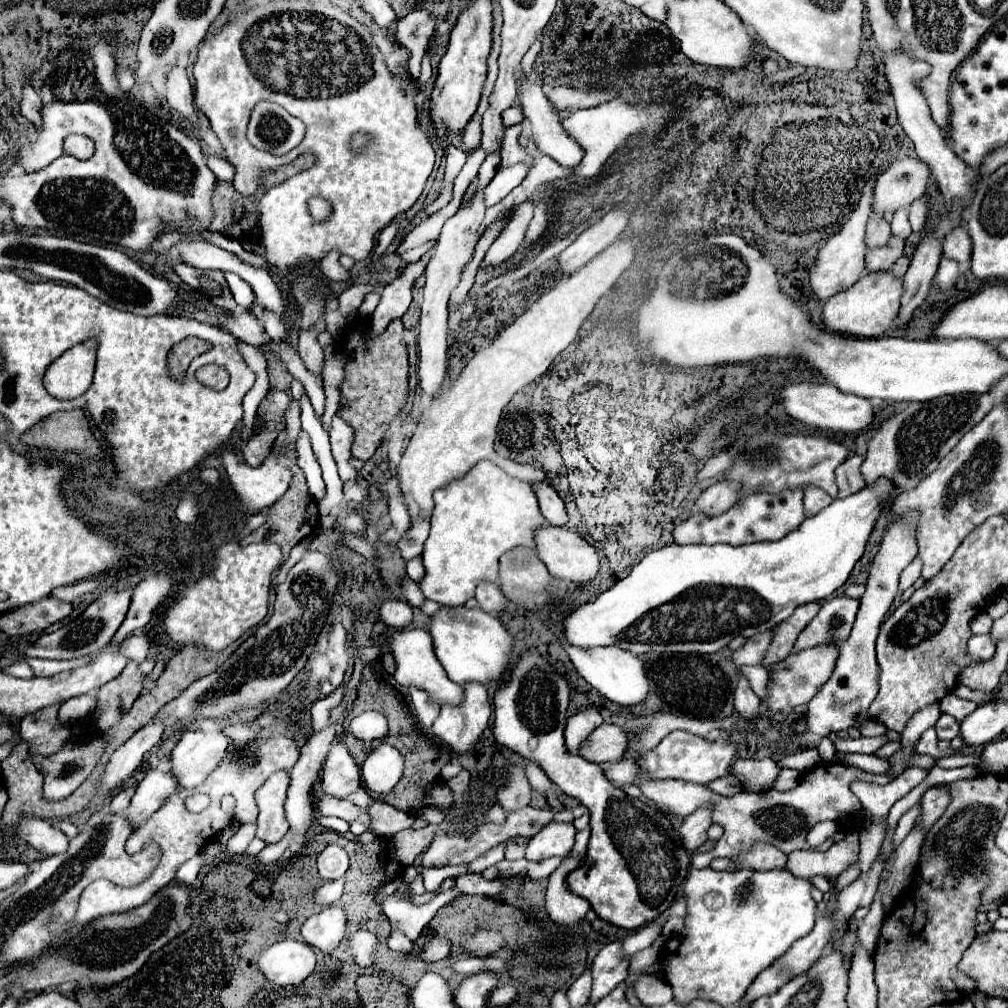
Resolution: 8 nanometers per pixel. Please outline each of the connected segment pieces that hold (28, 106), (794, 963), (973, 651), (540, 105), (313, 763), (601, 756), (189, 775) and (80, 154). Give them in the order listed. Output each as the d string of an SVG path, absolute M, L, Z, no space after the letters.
M34 93L34 95L26 95L22 99L22 115L28 117L28 121L32 121L36 125L36 129L40 129L40 107L42 107L42 101L40 97Z
M818 917L816 927L804 939L798 939L766 973L760 973L742 997L742 1007L750 1005L758 997L776 993L786 981L806 973L820 955L824 955L826 941L830 941L830 917Z
M974 635L966 645L966 653L972 659L990 659L996 651L996 645L990 641L990 635Z
M532 75L532 77L528 77L526 81L522 81L520 87L518 87L518 101L520 101L520 107L522 107L522 111L524 111L524 117L530 121L530 129L532 129L532 133L534 133L534 141L536 141L540 153L550 155L552 159L556 159L556 161L558 161L560 165L564 165L564 167L576 167L576 165L582 161L584 151L582 151L578 145L574 145L572 137L568 137L568 133L562 129L562 123L560 123L556 111L552 109L550 101L546 99L546 95L544 95L544 91L542 91L540 79L536 79L536 77Z
M340 703L330 717L330 723L326 729L322 729L320 733L312 733L312 737L306 741L306 745L302 747L302 757L298 759L298 765L294 765L294 769L290 771L290 787L288 787L288 799L286 799L286 819L290 823L292 829L292 841L290 847L284 851L284 855L278 859L278 863L290 863L294 857L298 857L306 845L306 833L312 827L314 819L316 819L316 807L314 807L314 797L312 797L312 789L314 785L320 781L320 769L326 761L326 753L330 749L330 743L336 739L336 729L338 723L342 719L342 711L344 711L344 703Z
M604 723L598 727L586 745L582 745L582 757L586 757L592 763L606 763L606 761L618 761L628 751L630 739L624 727Z
M188 731L172 751L172 773L180 789L198 787L226 755L228 737L218 733Z
M70 135L64 141L64 153L74 155L76 159L90 159L94 155L94 141L82 135Z

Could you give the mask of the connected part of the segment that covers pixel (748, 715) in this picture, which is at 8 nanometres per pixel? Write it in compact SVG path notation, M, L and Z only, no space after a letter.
M746 677L738 681L738 687L734 691L734 707L746 721L756 721L756 717L760 715L760 699L752 691Z

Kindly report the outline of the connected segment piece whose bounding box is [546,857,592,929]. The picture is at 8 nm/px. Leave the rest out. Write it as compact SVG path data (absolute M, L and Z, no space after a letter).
M566 857L562 859L562 865L548 879L546 911L550 915L550 921L554 921L564 929L578 927L584 921L586 913L592 909L592 905L586 899L566 889L566 873L574 871L574 867L578 865L582 865L582 859Z

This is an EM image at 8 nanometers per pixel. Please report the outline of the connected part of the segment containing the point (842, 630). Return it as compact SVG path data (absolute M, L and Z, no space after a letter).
M834 597L828 603L822 605L818 615L812 619L812 623L798 635L798 641L792 649L792 653L798 653L802 649L814 647L818 643L840 643L848 637L856 611L860 601L852 597Z

